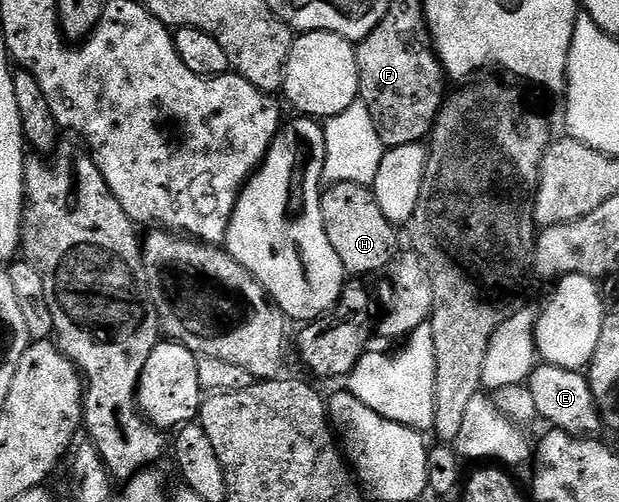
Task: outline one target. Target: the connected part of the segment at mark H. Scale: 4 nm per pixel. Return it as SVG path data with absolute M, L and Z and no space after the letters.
M352 182L330 184L322 192L322 221L328 244L336 250L351 277L366 278L369 272L389 269L399 255L395 225L384 218L384 210L380 210L373 191L367 185Z

